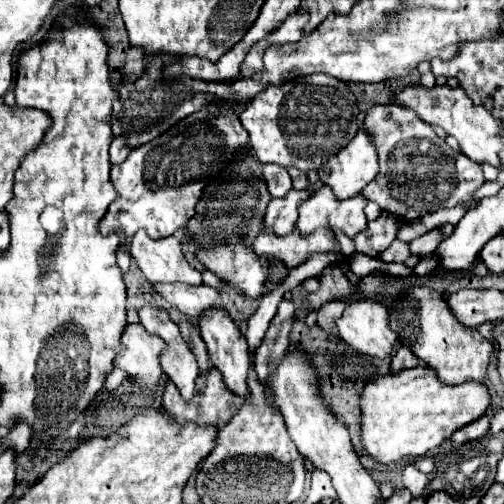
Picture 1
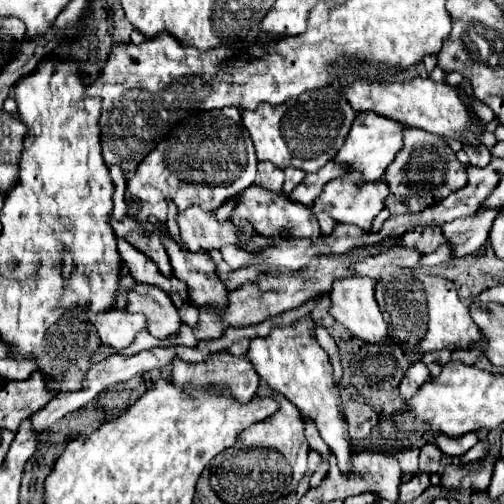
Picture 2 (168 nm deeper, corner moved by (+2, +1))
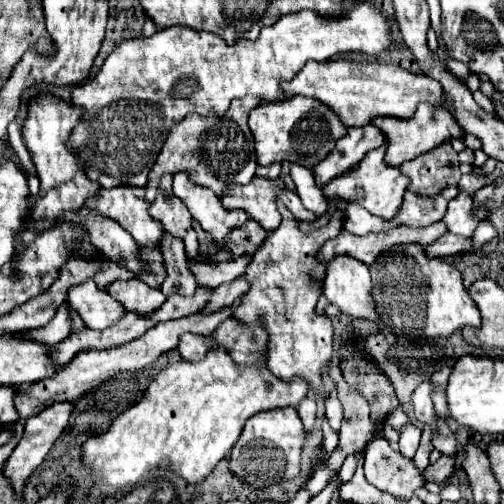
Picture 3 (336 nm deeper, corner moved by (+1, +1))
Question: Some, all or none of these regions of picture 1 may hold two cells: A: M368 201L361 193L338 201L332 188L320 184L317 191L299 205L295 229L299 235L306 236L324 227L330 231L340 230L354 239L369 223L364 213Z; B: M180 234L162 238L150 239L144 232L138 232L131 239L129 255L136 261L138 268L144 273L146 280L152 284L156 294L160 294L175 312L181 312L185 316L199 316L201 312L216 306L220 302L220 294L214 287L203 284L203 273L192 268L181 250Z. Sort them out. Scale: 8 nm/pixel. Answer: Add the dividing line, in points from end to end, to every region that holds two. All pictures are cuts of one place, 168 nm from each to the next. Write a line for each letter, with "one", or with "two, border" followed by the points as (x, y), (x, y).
A: one
B: two, border (202, 282), (197, 286), (183, 282), (156, 283), (152, 285)

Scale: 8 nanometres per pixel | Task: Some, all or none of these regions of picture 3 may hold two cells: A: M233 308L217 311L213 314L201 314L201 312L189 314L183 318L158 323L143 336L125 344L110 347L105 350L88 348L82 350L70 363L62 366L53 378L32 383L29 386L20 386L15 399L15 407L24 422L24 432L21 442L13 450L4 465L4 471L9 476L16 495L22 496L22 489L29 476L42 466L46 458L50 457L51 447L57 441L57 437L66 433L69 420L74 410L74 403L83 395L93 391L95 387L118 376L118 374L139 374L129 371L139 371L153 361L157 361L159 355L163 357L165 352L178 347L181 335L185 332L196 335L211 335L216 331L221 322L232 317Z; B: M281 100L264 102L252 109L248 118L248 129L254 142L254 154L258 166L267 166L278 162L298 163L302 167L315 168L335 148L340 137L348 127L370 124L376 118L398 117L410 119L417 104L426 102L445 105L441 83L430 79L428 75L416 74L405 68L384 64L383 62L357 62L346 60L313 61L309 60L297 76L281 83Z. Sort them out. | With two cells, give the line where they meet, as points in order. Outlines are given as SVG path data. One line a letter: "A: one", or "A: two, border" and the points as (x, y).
A: two, border (73, 403), (68, 401), (54, 402), (39, 413), (30, 416), (24, 422)
B: two, border (280, 100), (286, 100), (297, 94), (315, 99), (327, 106), (347, 127)

